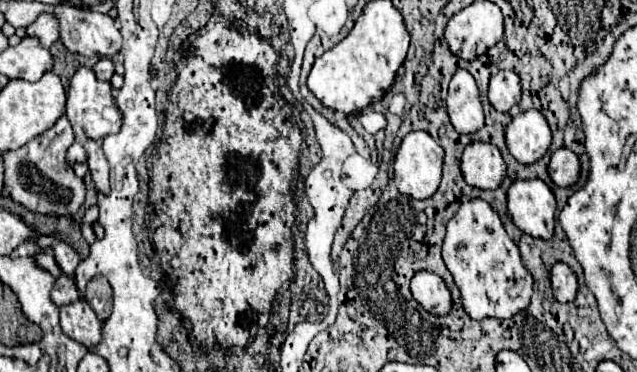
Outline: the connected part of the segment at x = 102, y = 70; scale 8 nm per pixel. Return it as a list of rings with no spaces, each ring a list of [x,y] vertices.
[[[101,58],[95,66],[93,66],[93,72],[95,72],[95,76],[99,78],[99,80],[111,80],[111,76],[113,76],[113,62],[109,60],[109,58]]]

